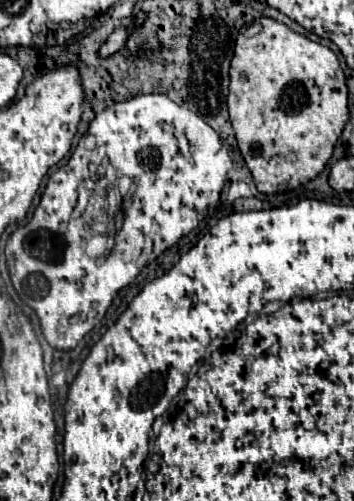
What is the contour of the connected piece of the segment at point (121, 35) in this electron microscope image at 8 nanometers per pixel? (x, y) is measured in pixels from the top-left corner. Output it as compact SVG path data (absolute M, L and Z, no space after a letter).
M126 28L114 30L114 34L112 34L112 36L104 42L104 46L100 48L100 56L102 56L102 58L108 58L110 54L118 52L120 48L124 48L124 44L126 44L126 40L128 40L128 34L130 34L130 30L126 30Z

